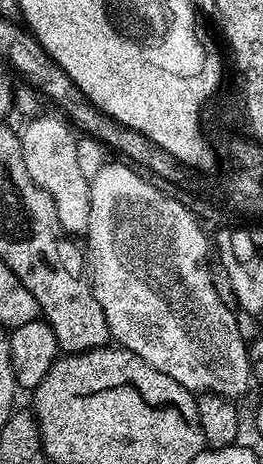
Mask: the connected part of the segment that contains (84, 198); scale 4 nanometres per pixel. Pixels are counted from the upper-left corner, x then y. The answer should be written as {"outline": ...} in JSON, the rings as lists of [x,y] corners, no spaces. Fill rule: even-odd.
{"outline":[[[44,116],[31,117],[26,127],[21,127],[22,155],[24,164],[28,168],[28,176],[52,198],[56,206],[56,216],[62,227],[71,236],[85,235],[88,228],[88,212],[90,211],[90,179],[81,174],[76,161],[76,134],[61,117],[44,118]]]}

